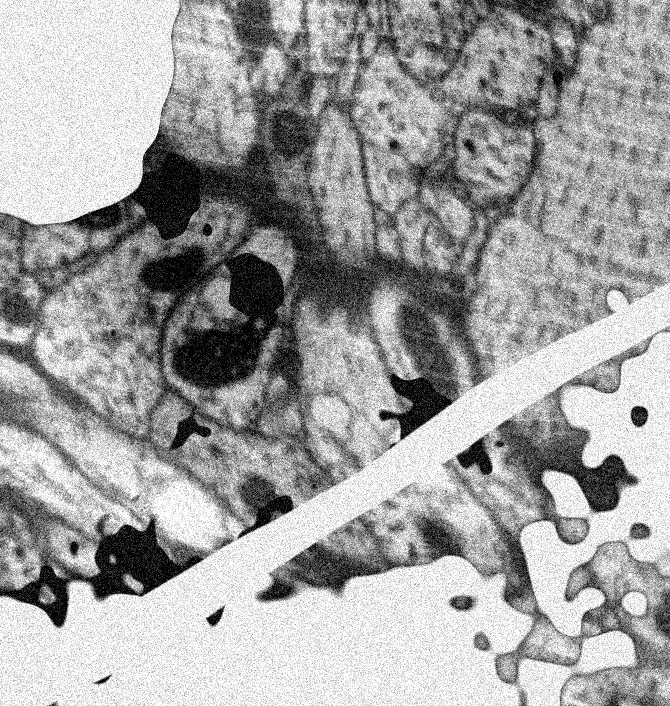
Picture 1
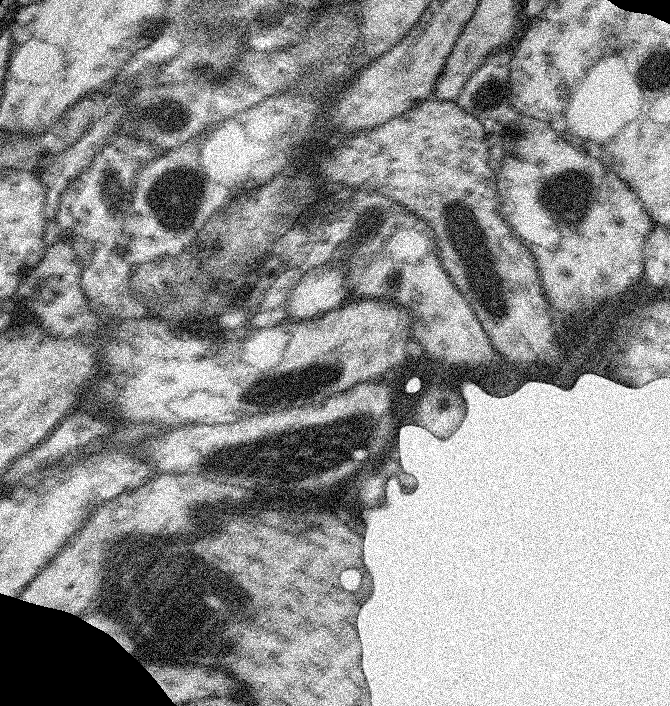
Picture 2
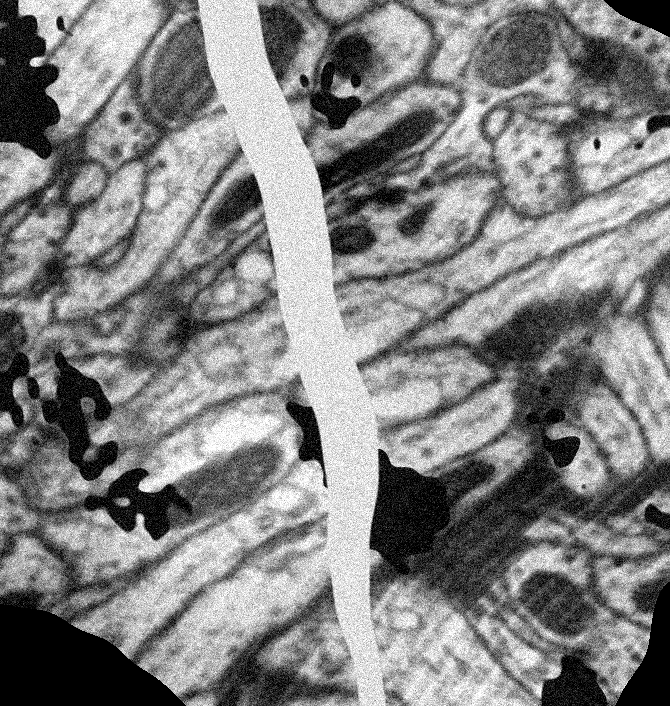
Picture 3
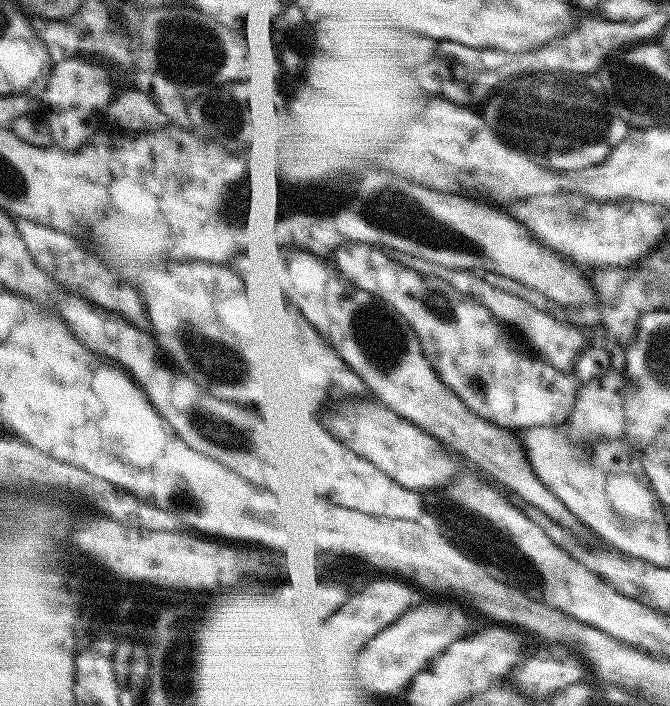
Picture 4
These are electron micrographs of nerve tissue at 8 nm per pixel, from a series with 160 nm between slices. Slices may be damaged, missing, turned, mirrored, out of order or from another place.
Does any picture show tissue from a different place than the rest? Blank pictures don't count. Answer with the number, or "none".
none

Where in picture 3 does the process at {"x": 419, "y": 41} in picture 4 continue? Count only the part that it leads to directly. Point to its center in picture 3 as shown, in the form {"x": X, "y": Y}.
{"x": 91, "y": 180}

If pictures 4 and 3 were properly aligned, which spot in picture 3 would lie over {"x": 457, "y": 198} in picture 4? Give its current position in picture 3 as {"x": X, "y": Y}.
{"x": 219, "y": 179}

